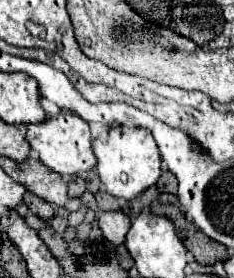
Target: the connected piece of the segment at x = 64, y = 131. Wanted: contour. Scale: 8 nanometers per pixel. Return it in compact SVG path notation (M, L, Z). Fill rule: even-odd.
M61 111L57 117L47 117L43 123L27 125L27 137L31 149L37 153L37 157L51 167L51 171L63 173L63 175L79 175L89 171L95 165L95 155L91 151L91 133L89 125L71 111Z

